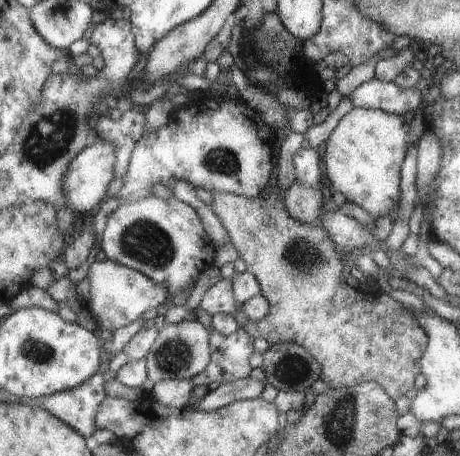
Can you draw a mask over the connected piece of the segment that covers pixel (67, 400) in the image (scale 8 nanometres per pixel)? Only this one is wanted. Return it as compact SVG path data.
M103 350L103 358L97 373L93 373L88 381L83 381L71 389L63 389L47 397L41 397L39 407L53 413L61 421L65 421L71 429L77 429L77 433L84 439L99 436L93 425L93 417L95 417L97 405L106 396L101 375L107 370L111 356L110 352Z

